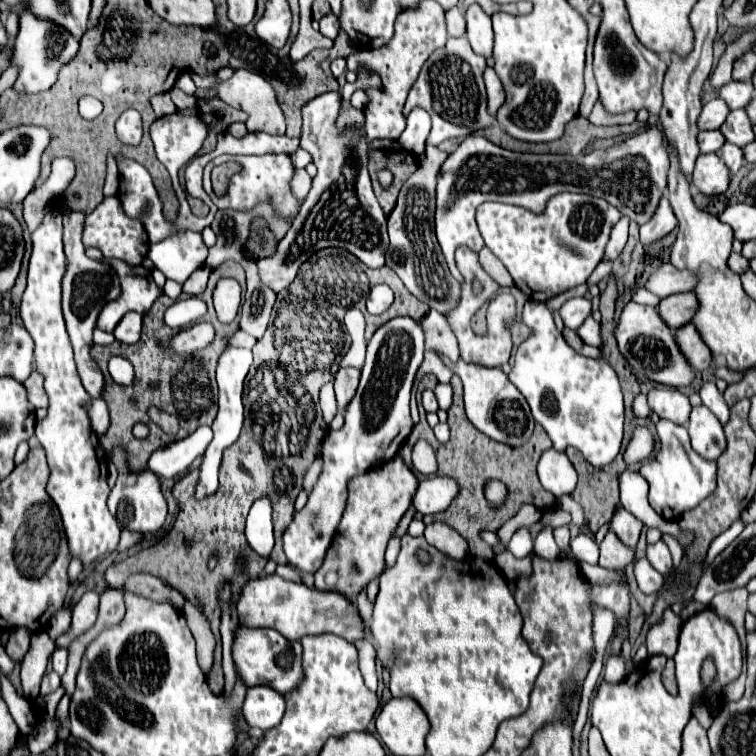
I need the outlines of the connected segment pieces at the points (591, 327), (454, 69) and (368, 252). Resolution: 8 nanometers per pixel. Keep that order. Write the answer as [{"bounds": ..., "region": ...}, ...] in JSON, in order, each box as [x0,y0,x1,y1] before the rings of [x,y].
[{"bounds":[576,316,602,348],"region":[[[592,316],[586,318],[586,322],[580,326],[580,330],[578,330],[576,334],[578,334],[586,344],[596,346],[596,348],[598,348],[600,342],[602,342],[602,340],[600,340],[600,326],[596,324],[596,320],[594,320]]]},{"bounds":[404,38,496,144],"region":[[[448,38],[448,46],[434,50],[424,62],[418,80],[410,88],[404,116],[412,110],[412,106],[422,106],[432,118],[432,130],[428,134],[426,144],[440,144],[450,138],[464,138],[470,132],[482,130],[496,122],[494,116],[486,110],[486,88],[482,80],[482,72],[486,68],[486,60],[478,56],[470,42],[460,38]]]},{"bounds":[258,92,388,292],"region":[[[326,92],[320,94],[312,100],[308,100],[308,104],[304,104],[304,112],[302,112],[302,136],[300,136],[300,148],[308,150],[314,164],[318,166],[318,174],[312,182],[312,188],[296,216],[296,220],[292,222],[290,230],[286,232],[286,236],[280,240],[278,244],[278,252],[274,256],[270,256],[268,260],[260,260],[258,262],[258,274],[260,274],[260,282],[264,282],[270,290],[284,292],[292,280],[298,274],[298,268],[302,262],[306,262],[316,250],[320,248],[328,248],[328,246],[338,246],[338,248],[346,248],[348,252],[356,254],[368,268],[380,268],[384,266],[384,254],[388,248],[388,234],[386,234],[386,214],[382,212],[374,192],[372,192],[372,184],[370,184],[370,176],[368,176],[368,142],[364,142],[356,132],[348,132],[348,134],[340,134],[334,128],[336,116],[340,112],[340,92]]]}]

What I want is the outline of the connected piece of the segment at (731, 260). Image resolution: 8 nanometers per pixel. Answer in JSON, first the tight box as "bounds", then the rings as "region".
{"bounds":[728,252,748,274],"region":[[[730,252],[728,256],[728,268],[734,270],[736,274],[742,274],[744,270],[748,270],[748,260],[736,252]]]}

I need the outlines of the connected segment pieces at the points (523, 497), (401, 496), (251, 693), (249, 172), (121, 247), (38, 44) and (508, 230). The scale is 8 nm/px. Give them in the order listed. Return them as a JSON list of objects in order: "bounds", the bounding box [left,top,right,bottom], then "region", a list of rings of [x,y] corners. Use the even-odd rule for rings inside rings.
[{"bounds":[406,389,556,558],"region":[[[453,389],[453,400],[450,410],[448,410],[448,426],[450,426],[450,440],[446,444],[440,444],[434,438],[432,428],[426,422],[426,412],[420,408],[420,422],[414,426],[412,434],[408,436],[406,444],[412,446],[416,440],[424,438],[436,452],[438,458],[438,474],[440,476],[450,476],[456,478],[456,482],[460,482],[460,494],[452,500],[452,506],[448,506],[448,510],[444,510],[444,514],[428,514],[424,516],[424,524],[432,524],[432,522],[444,522],[448,526],[452,526],[462,538],[468,540],[470,544],[470,552],[478,558],[494,558],[494,550],[482,542],[480,532],[482,530],[498,530],[510,516],[514,516],[520,508],[520,504],[530,502],[534,504],[538,510],[546,510],[552,508],[552,504],[556,504],[556,498],[546,492],[536,476],[536,464],[540,454],[552,446],[546,430],[542,426],[536,426],[534,430],[534,438],[520,450],[512,450],[510,446],[504,446],[500,442],[492,442],[488,436],[480,434],[476,428],[472,428],[472,424],[468,422],[466,414],[464,414],[464,404],[462,404],[462,390]],[[488,480],[500,480],[506,484],[508,488],[508,498],[504,502],[504,506],[494,508],[488,506],[488,500],[484,498],[484,484]]]},{"bounds":[314,456,416,602],"region":[[[400,456],[382,464],[380,468],[358,474],[348,482],[348,502],[344,514],[340,518],[336,534],[332,536],[324,564],[314,574],[318,590],[340,592],[350,602],[354,602],[356,596],[366,590],[368,582],[382,574],[382,570],[386,568],[386,544],[396,532],[396,526],[404,512],[410,508],[410,498],[416,492],[416,484],[416,476]],[[330,574],[334,574],[334,580],[328,582]]]},{"bounds":[242,686,284,730],"region":[[[254,686],[246,690],[246,700],[242,704],[242,716],[252,728],[268,730],[280,724],[284,714],[284,696],[268,686]]]},{"bounds":[204,154,296,216],"region":[[[264,154],[264,156],[218,156],[214,158],[212,162],[208,162],[208,166],[204,168],[204,190],[210,194],[212,202],[218,206],[218,208],[232,208],[232,210],[250,210],[256,202],[260,200],[266,200],[266,198],[272,198],[274,202],[274,208],[278,214],[282,216],[292,216],[296,214],[296,200],[294,196],[290,194],[290,178],[292,178],[292,162],[290,162],[290,156],[288,154]],[[230,160],[236,160],[236,162],[242,162],[244,170],[240,174],[234,174],[232,180],[230,180],[230,186],[228,186],[228,194],[224,198],[218,198],[212,190],[212,184],[210,184],[210,172],[214,166],[220,166],[224,162],[230,162]]]},{"bounds":[82,196,148,266],"region":[[[116,196],[104,198],[104,202],[92,214],[86,216],[82,242],[86,248],[98,248],[106,258],[120,258],[120,260],[128,262],[130,266],[142,264],[142,260],[148,254],[148,236],[146,236],[146,230],[142,226],[142,220],[128,218],[122,212]]]},{"bounds":[12,8,78,94],"region":[[[28,8],[20,10],[20,28],[14,42],[12,66],[18,68],[18,78],[14,82],[14,90],[20,94],[40,94],[56,84],[60,66],[68,64],[78,52],[78,40],[68,34],[68,30],[60,30],[60,26],[52,26],[52,22],[36,18]]]},{"bounds":[476,192,622,302],"region":[[[562,192],[546,202],[542,214],[522,206],[484,202],[478,206],[476,222],[486,246],[502,260],[514,284],[530,300],[544,302],[590,278],[604,258],[610,230],[620,216],[622,214],[602,198]]]}]

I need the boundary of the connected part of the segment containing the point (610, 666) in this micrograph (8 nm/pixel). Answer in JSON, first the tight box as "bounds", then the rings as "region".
{"bounds":[603,655,626,683],"region":[[[623,655],[611,656],[604,666],[603,679],[609,683],[618,683],[625,677],[626,660]]]}

